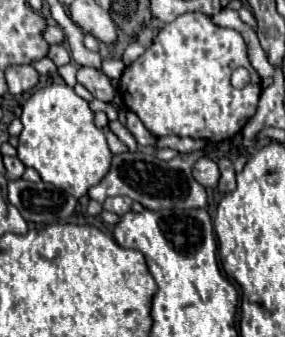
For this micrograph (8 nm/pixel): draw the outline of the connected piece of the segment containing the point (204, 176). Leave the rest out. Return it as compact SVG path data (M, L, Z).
M202 156L202 158L194 164L194 178L196 178L204 188L216 188L218 180L220 180L220 170L218 170L218 164L214 162L214 158Z

